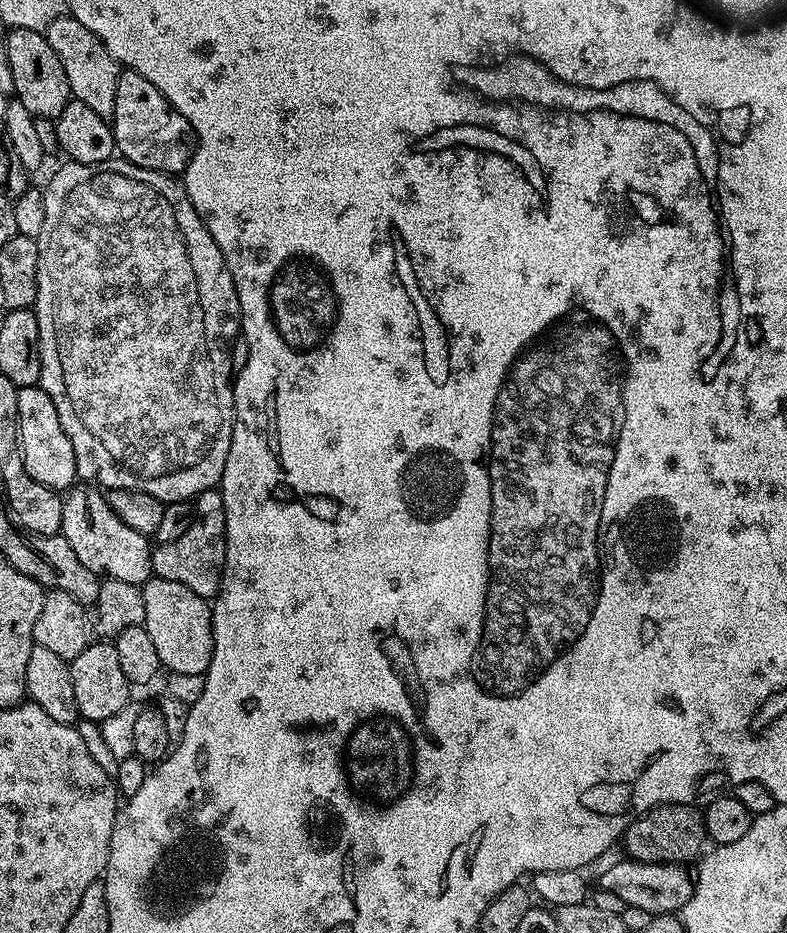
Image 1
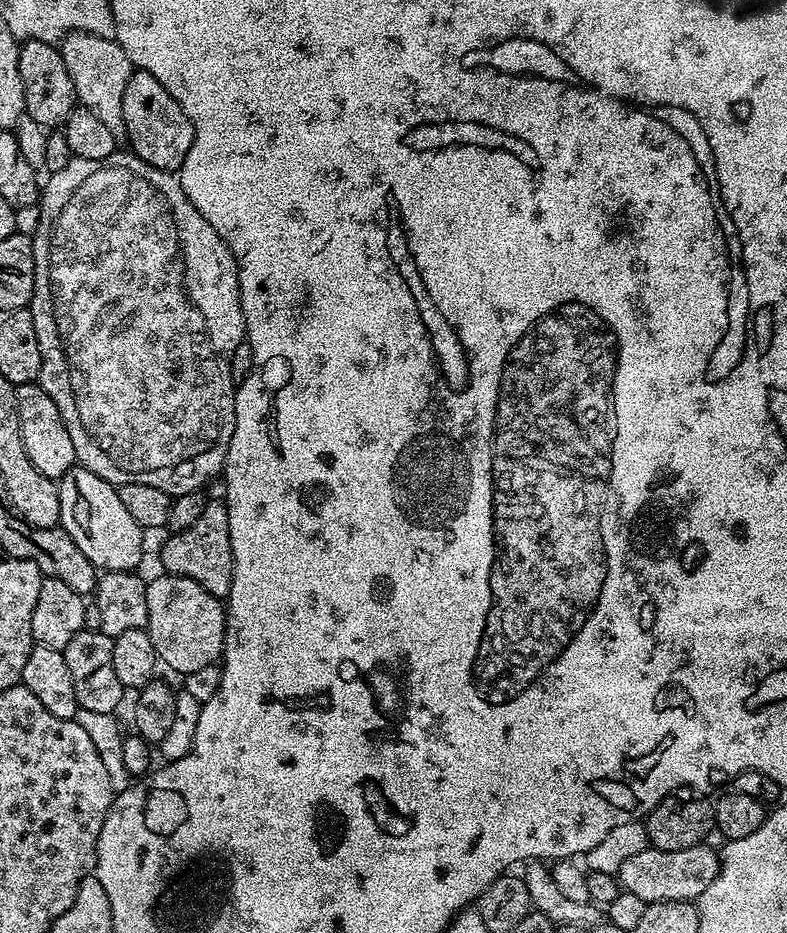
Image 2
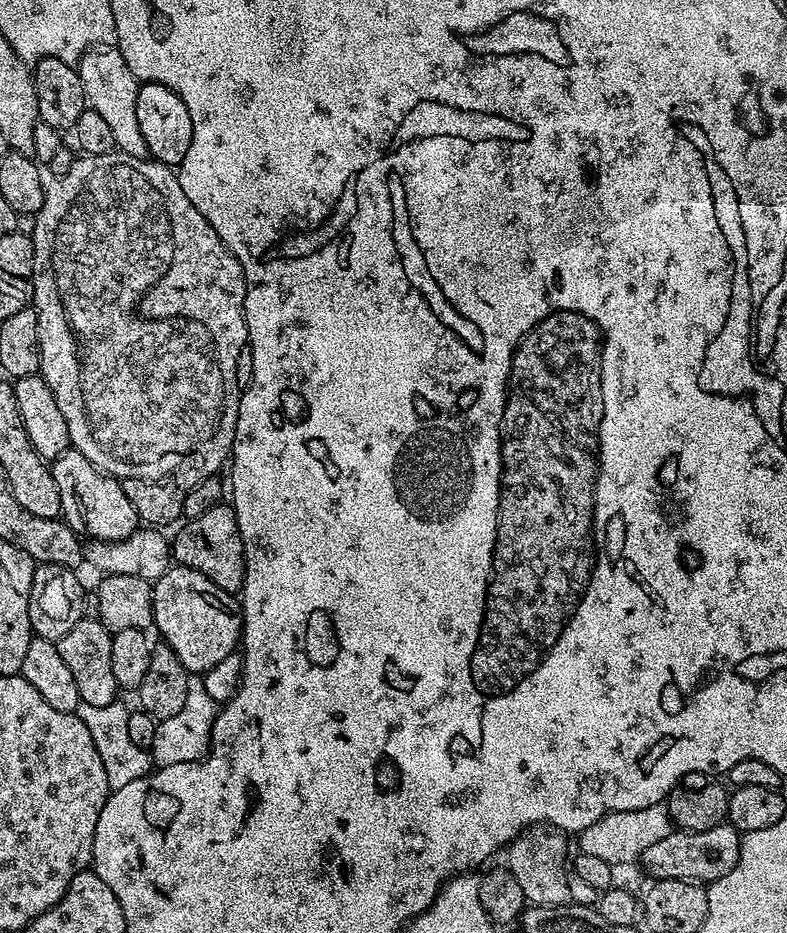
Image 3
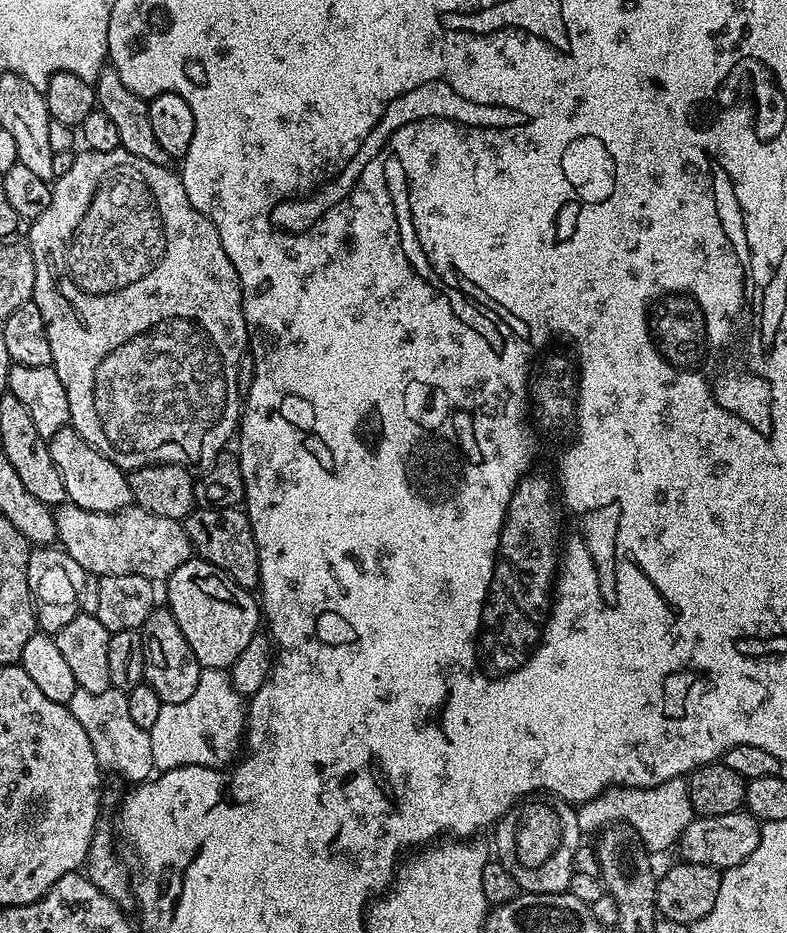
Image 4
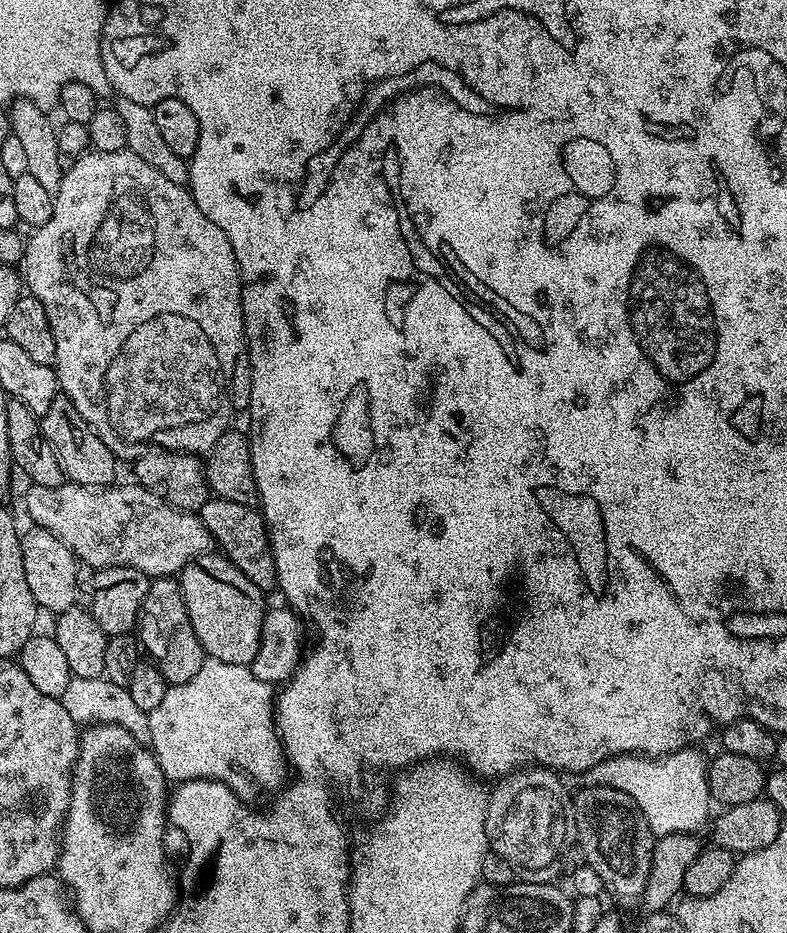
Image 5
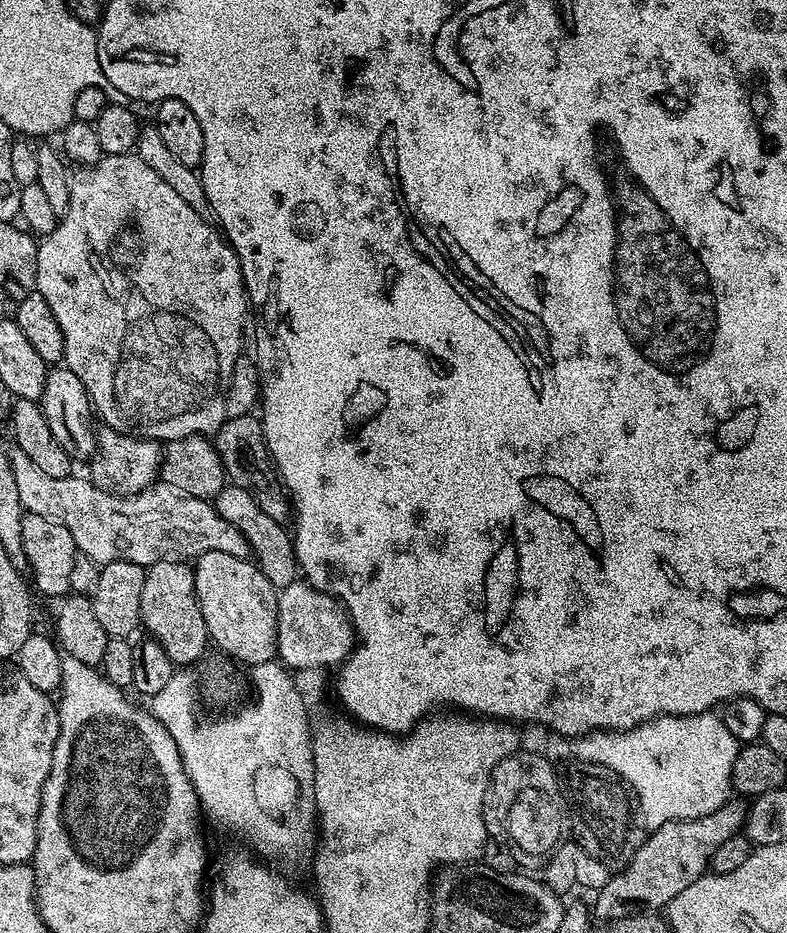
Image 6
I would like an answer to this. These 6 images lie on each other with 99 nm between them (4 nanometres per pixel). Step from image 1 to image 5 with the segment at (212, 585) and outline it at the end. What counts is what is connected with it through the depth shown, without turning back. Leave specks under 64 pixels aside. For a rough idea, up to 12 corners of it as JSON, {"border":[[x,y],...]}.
{"border":[[210,498],[198,513],[215,547],[254,586],[276,588],[264,517]]}

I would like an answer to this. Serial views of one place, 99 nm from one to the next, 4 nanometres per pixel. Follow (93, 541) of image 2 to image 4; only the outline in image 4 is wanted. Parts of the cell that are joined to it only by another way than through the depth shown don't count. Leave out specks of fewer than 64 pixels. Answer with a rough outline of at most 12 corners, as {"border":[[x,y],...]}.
{"border":[[71,428],[48,439],[68,500],[121,512],[125,469]]}

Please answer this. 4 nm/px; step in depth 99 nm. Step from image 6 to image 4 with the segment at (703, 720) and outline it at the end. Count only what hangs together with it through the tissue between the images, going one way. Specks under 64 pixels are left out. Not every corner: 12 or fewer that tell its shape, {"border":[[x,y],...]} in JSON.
{"border":[[683,779],[606,788],[576,808],[581,833],[619,822],[649,850],[694,818]]}

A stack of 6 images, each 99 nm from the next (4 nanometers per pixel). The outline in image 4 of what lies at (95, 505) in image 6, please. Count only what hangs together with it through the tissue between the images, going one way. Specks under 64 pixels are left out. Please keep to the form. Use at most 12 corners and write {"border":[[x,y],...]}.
{"border":[[129,506],[55,509],[59,547],[93,577],[167,581],[183,523]]}

